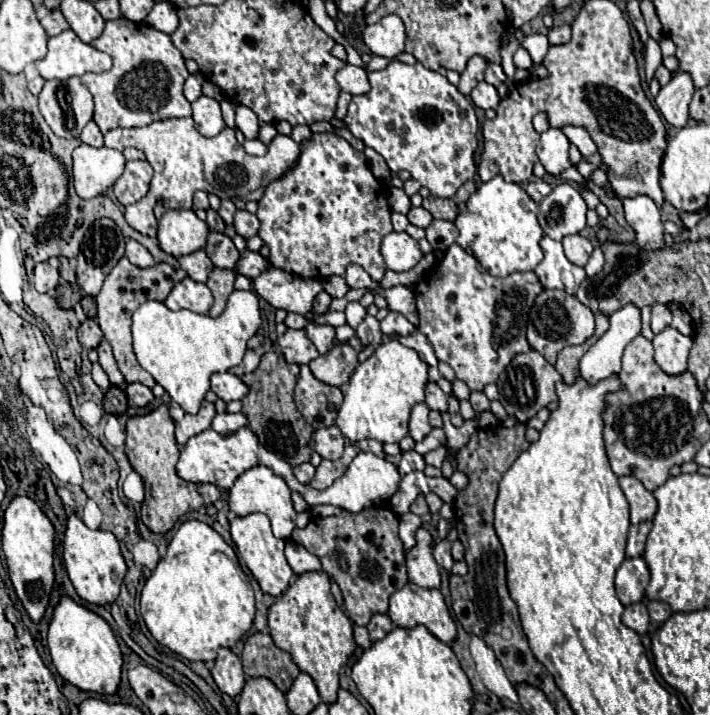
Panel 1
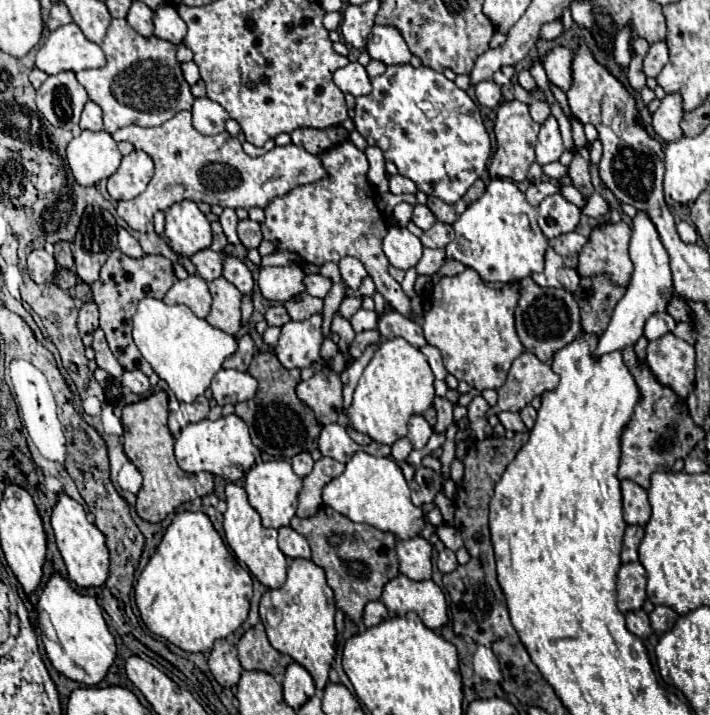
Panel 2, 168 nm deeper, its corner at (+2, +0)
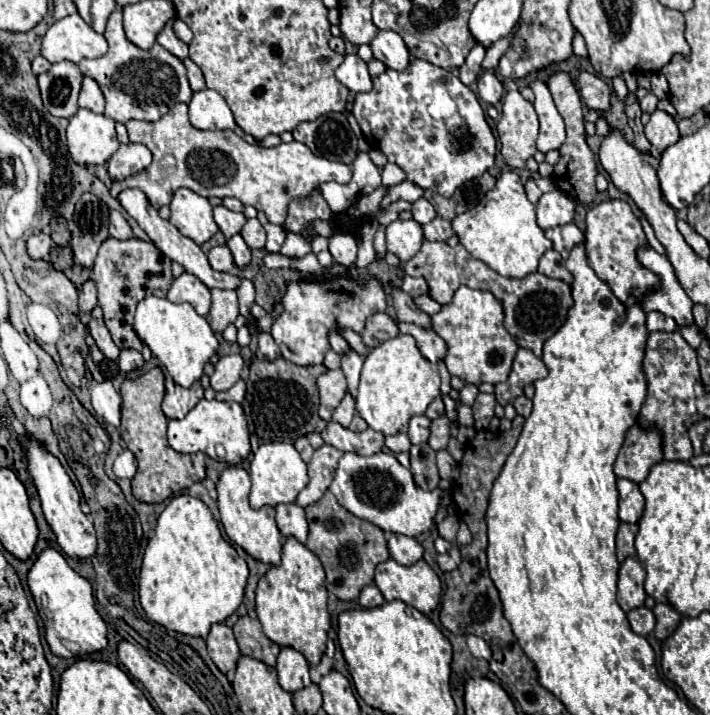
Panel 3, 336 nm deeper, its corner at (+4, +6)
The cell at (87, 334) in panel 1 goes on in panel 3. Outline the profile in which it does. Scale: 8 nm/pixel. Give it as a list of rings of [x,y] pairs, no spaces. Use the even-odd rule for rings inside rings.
[[[86,280],[82,284],[82,290],[80,290],[80,310],[82,312],[90,312],[92,306],[98,304],[98,298],[96,298],[96,284],[92,280]]]

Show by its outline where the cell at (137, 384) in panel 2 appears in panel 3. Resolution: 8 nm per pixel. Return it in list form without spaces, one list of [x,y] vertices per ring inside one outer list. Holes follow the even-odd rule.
[[[126,348],[120,352],[120,370],[122,372],[132,372],[134,368],[140,368],[144,364],[144,358],[138,350],[132,350],[132,348]]]

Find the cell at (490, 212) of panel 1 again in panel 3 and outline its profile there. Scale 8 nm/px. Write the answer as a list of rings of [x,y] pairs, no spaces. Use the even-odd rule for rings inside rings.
[[[506,170],[502,172],[502,176],[496,182],[496,188],[490,190],[484,200],[472,208],[470,212],[464,212],[460,216],[456,216],[452,220],[452,228],[460,238],[460,244],[464,244],[464,248],[478,260],[482,260],[484,264],[488,264],[492,270],[496,270],[500,276],[508,276],[508,278],[524,278],[532,272],[536,272],[538,268],[538,260],[540,256],[552,248],[552,242],[544,236],[542,228],[536,224],[536,208],[534,204],[526,198],[524,186],[520,182],[520,176]]]

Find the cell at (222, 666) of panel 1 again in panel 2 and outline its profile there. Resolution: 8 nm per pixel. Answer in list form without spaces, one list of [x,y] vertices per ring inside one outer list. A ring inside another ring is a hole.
[[[216,640],[214,648],[210,652],[210,658],[208,658],[208,666],[220,686],[234,688],[238,684],[240,674],[242,674],[242,666],[238,662],[236,646],[228,644],[226,640]]]

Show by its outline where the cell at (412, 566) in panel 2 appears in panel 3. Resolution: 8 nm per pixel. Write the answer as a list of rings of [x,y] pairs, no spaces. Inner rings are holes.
[[[388,534],[388,550],[390,556],[404,566],[418,562],[424,554],[424,548],[414,538],[404,534]]]

